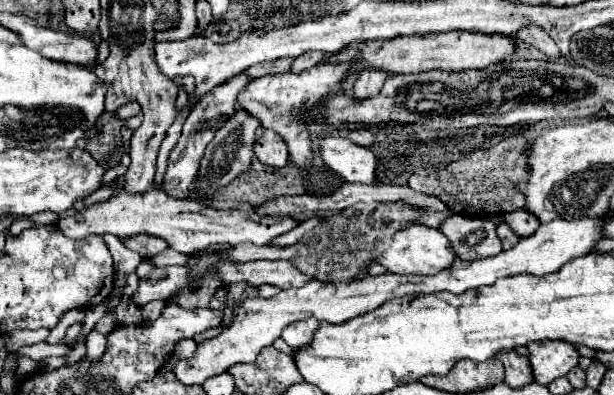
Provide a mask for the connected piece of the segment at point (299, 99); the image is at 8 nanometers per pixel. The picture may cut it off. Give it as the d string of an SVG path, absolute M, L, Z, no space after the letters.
M319 63L309 71L299 75L295 73L279 73L279 75L263 75L253 79L237 97L237 107L257 117L263 127L277 131L289 147L289 157L293 165L309 165L313 159L311 139L307 133L307 113L327 93L333 93L343 77L349 73L349 65L333 65Z

